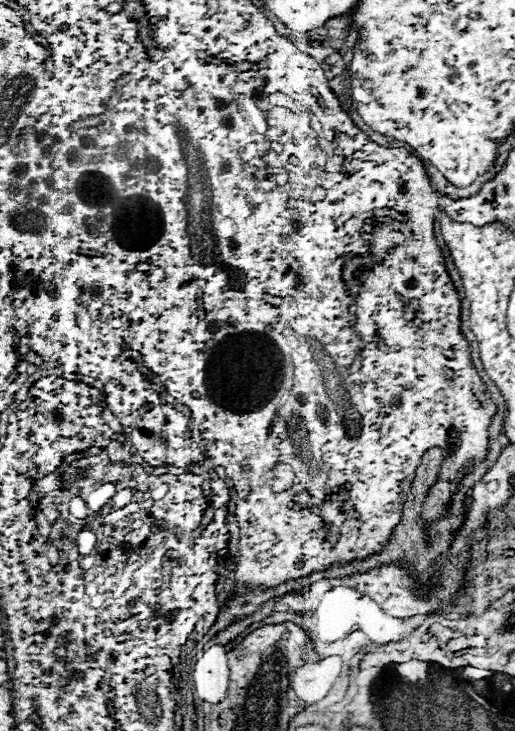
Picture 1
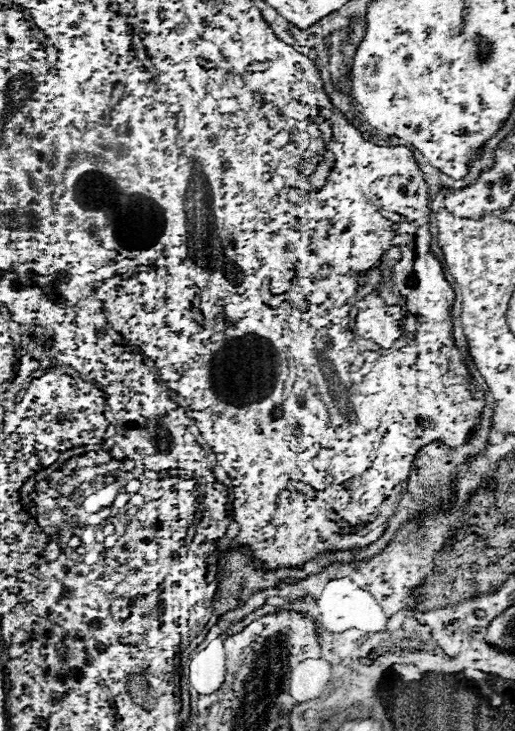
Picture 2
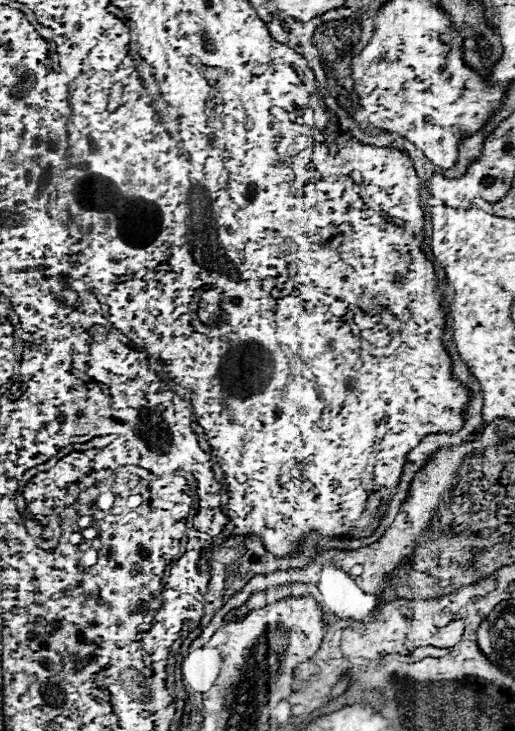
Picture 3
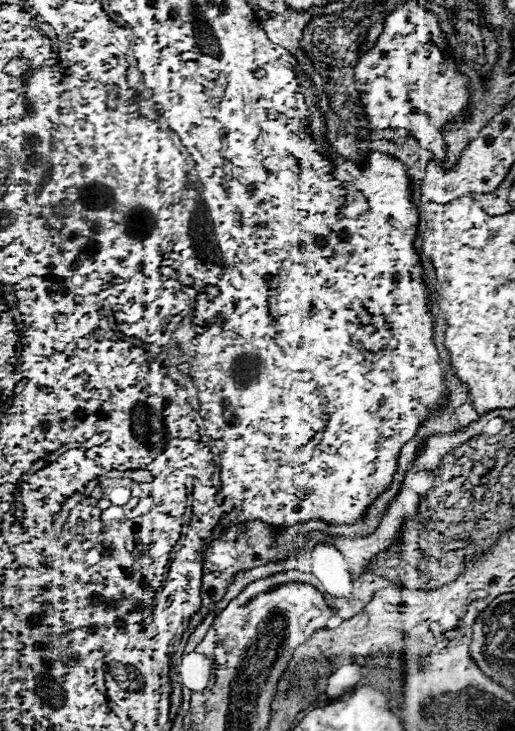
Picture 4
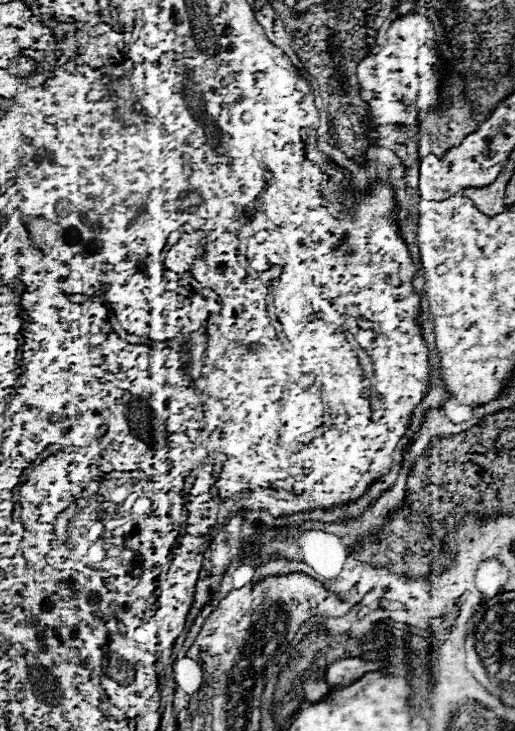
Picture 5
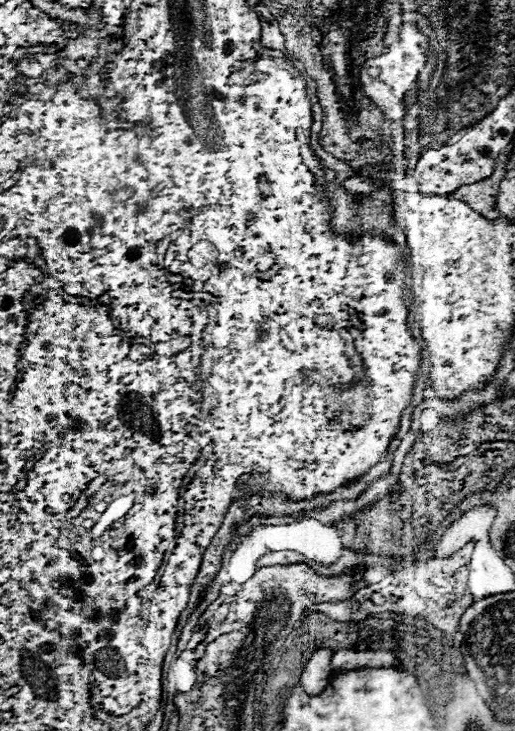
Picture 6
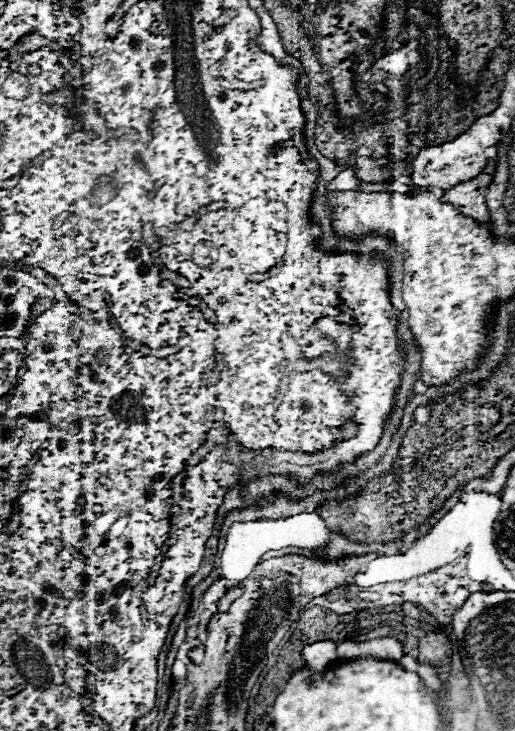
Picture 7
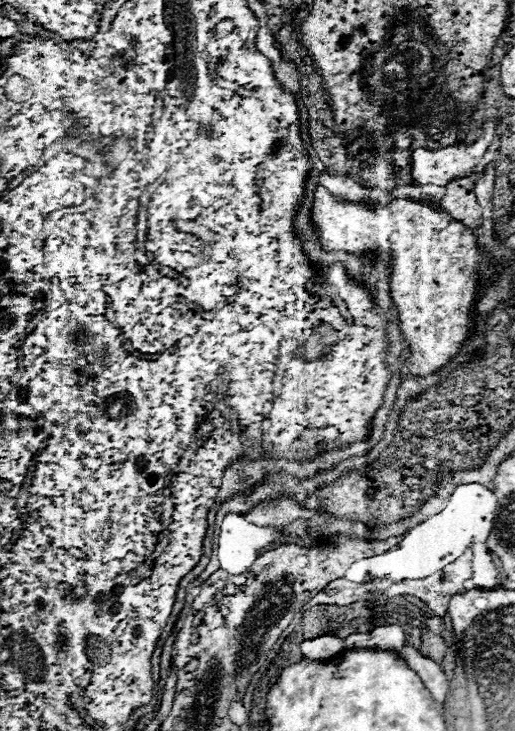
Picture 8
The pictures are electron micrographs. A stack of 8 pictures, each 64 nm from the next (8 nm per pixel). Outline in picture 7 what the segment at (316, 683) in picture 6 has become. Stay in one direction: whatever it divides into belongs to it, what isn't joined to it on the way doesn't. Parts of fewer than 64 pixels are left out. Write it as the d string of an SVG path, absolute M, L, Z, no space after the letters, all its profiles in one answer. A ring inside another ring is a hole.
M322 640L322 642L308 644L302 648L302 654L304 654L310 670L324 672L336 660L336 642Z

